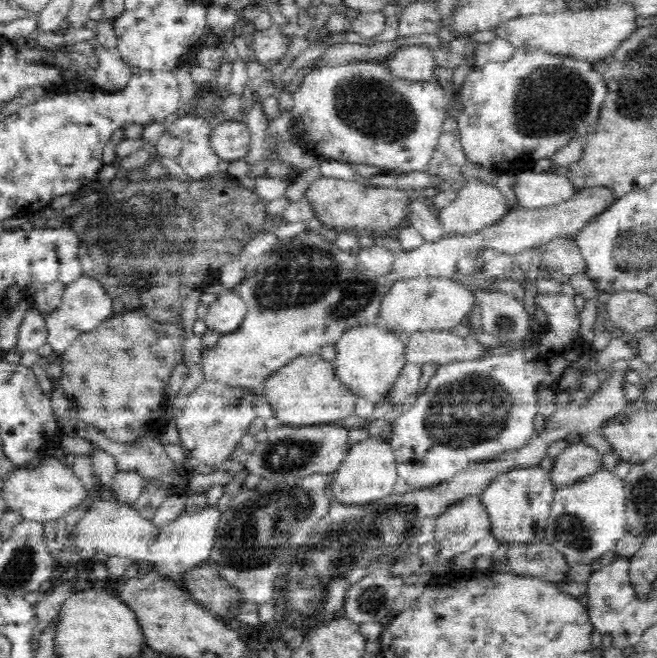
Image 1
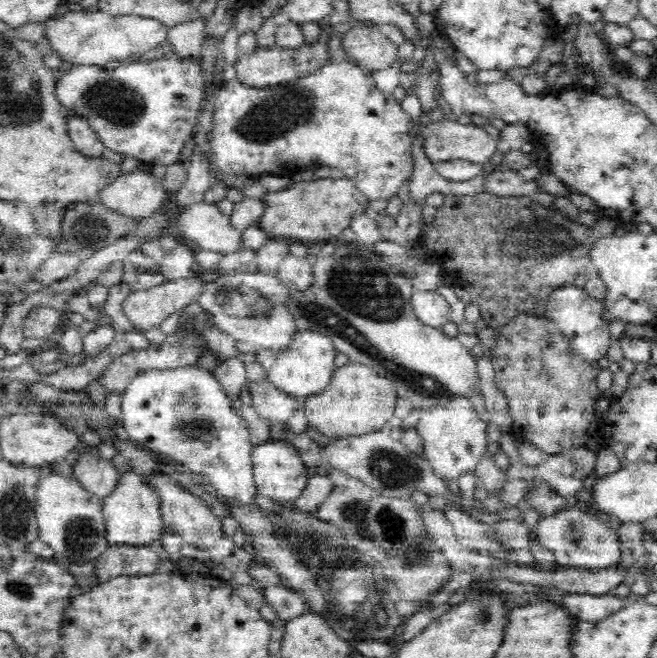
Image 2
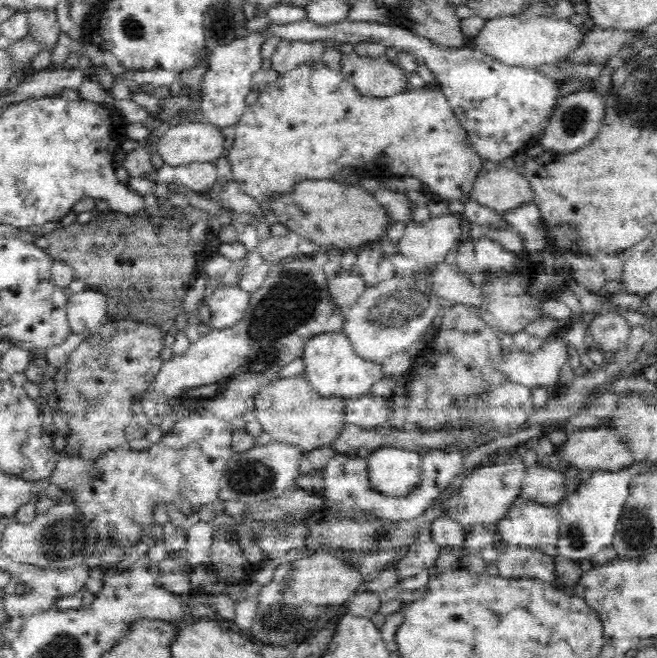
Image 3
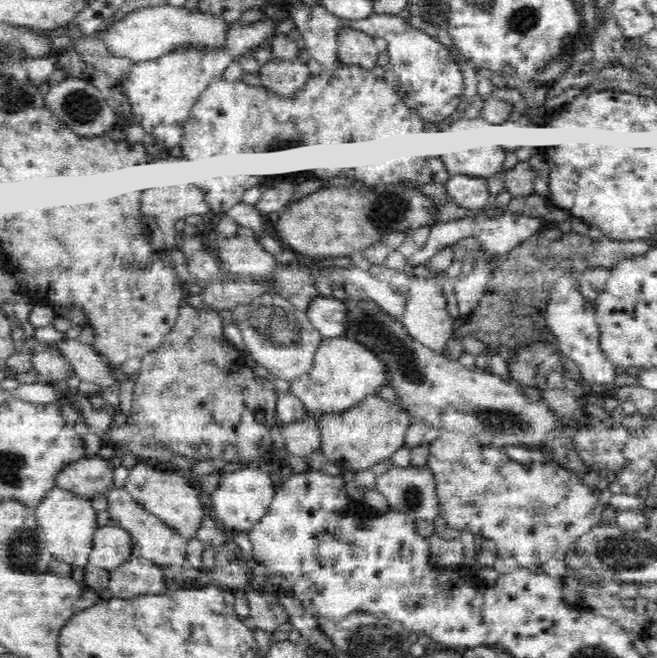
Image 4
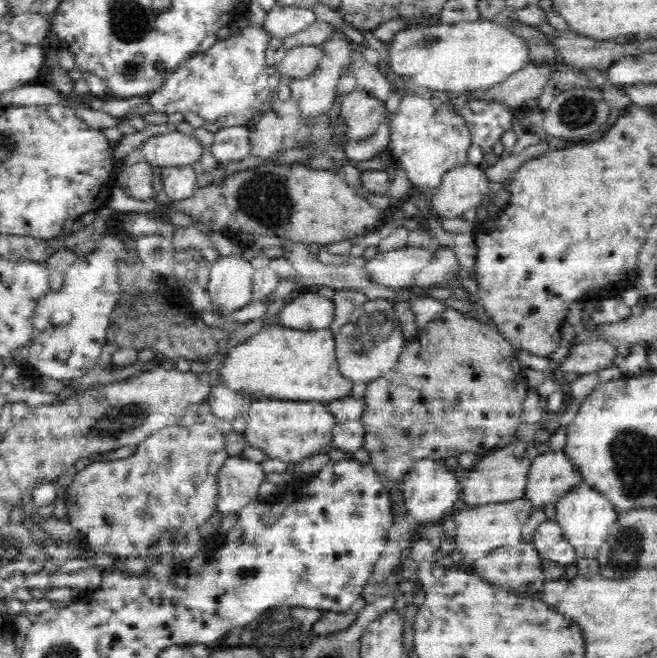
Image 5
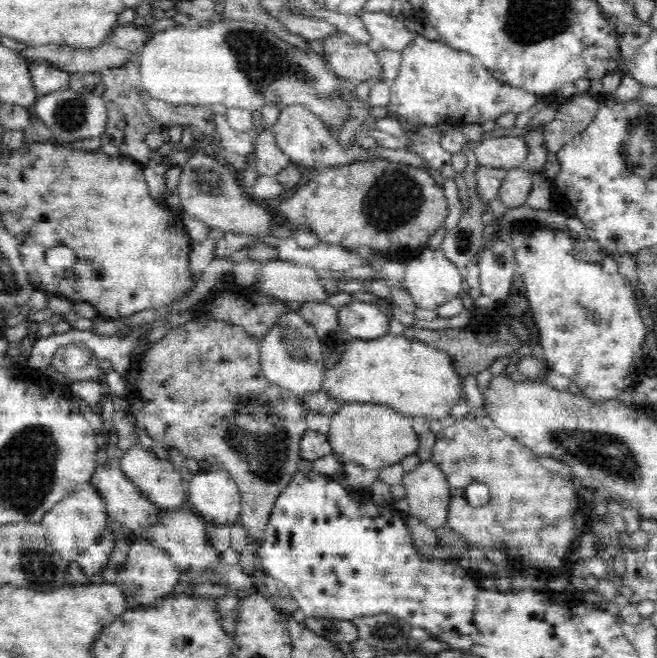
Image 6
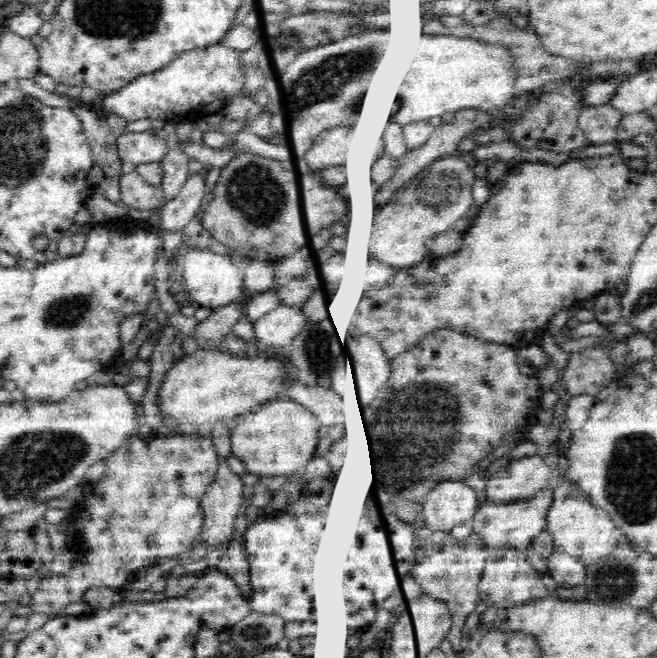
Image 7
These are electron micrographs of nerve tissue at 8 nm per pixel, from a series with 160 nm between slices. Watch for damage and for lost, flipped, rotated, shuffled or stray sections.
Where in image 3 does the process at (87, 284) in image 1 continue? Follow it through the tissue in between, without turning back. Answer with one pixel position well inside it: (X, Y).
(87, 311)

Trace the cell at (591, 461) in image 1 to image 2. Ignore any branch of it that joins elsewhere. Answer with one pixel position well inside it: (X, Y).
(92, 473)

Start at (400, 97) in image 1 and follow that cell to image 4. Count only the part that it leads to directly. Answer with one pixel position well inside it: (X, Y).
(350, 111)

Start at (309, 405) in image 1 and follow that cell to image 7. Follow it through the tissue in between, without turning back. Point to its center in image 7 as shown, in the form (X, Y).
(278, 439)

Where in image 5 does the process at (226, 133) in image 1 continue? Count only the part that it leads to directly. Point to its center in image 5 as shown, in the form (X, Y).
(174, 149)

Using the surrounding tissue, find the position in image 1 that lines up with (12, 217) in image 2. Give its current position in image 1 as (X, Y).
(644, 217)

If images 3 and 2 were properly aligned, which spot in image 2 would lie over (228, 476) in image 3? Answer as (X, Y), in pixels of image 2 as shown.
(428, 476)

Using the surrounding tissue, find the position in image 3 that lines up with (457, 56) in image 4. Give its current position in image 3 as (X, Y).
(199, 61)

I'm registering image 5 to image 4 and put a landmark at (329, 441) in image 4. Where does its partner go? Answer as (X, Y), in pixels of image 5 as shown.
(328, 428)

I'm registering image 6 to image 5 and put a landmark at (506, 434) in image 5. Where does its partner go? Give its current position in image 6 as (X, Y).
(150, 434)

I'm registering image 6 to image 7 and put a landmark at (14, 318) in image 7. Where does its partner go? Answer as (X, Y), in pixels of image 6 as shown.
(634, 321)

